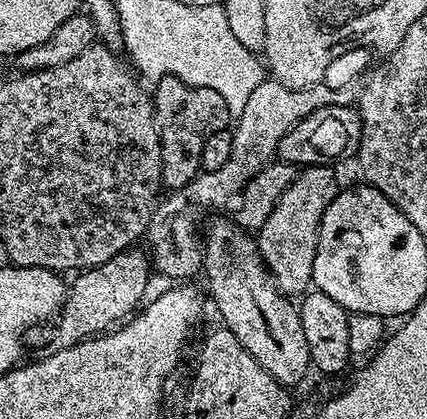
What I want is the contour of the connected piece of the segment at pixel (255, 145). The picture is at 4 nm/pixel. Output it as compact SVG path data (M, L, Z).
M271 78L261 80L259 86L254 89L254 94L250 94L250 99L246 102L242 114L235 117L234 127L231 129L230 162L226 162L226 166L222 166L222 170L214 170L213 172L201 171L200 175L191 184L187 185L186 192L189 192L189 201L183 196L185 194L183 191L176 190L169 195L172 196L169 200L161 199L157 203L156 211L152 214L152 221L148 223L148 231L146 233L146 241L148 240L149 246L152 247L150 260L154 265L155 271L157 268L162 275L169 276L172 279L169 281L172 282L188 282L191 281L188 280L191 276L199 277L204 266L204 249L201 237L198 235L198 228L196 232L196 216L192 213L192 204L197 204L200 208L224 208L229 203L229 207L239 197L240 191L276 156L276 148L282 142L282 138L286 138L288 131L303 116L314 114L314 110L318 110L322 106L330 106L331 104L355 105L359 97L360 88L355 83L336 89L331 89L330 86L323 82L316 84L312 88L288 88Z

